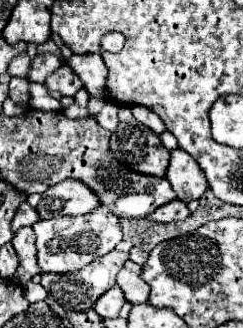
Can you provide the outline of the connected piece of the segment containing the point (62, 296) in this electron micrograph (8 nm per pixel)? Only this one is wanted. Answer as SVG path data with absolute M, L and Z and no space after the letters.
M110 251L108 255L104 255L102 259L96 259L94 263L86 265L82 271L78 271L78 275L50 275L50 273L42 273L42 285L46 287L46 291L50 293L50 297L54 297L56 303L60 303L64 309L74 309L74 311L88 311L94 301L110 287L116 285L116 273L120 271L120 267L128 261L128 253L120 253L120 251Z

